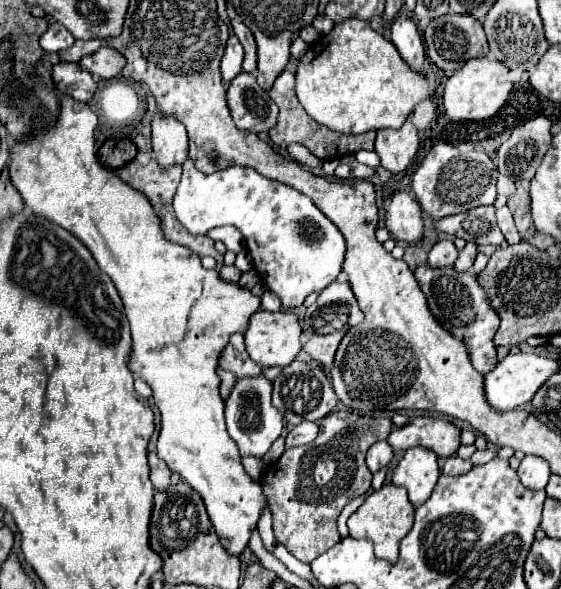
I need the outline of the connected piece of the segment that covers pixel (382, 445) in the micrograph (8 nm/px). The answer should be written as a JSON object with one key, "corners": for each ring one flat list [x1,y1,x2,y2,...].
{"corners":[[385,440,373,444,373,446,369,448,369,452,367,452,367,466,369,466,369,470,371,470,373,474,375,474,377,470,381,470,383,466,387,466,391,460,393,460,393,450,391,450,391,446,389,446]]}

